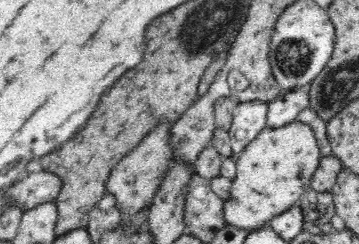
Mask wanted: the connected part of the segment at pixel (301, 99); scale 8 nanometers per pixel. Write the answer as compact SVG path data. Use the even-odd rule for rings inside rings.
M308 86L298 90L281 92L269 102L266 127L280 128L295 121L295 117L310 106Z

